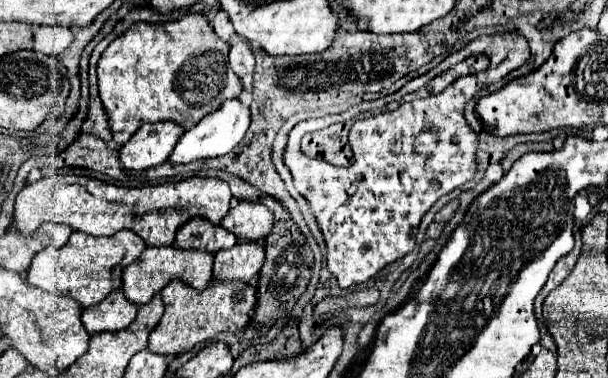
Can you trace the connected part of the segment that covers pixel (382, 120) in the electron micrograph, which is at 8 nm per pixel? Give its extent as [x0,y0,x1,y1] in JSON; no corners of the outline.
[283,32,529,288]

